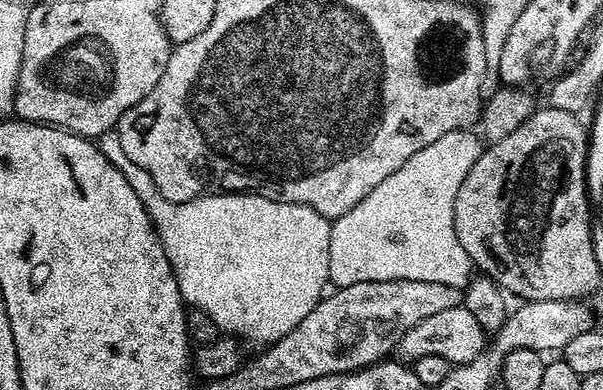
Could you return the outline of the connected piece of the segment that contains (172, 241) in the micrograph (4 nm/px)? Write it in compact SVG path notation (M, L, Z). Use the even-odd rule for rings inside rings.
M118 133L100 134L97 145L99 151L123 173L125 180L129 180L141 204L145 204L155 231L163 242L165 256L169 256L169 264L184 303L213 316L213 324L217 324L224 335L256 342L259 348L266 347L293 332L293 328L324 297L328 289L326 286L329 286L331 222L319 215L312 206L278 202L264 198L258 192L205 194L202 198L188 202L165 200L157 184L153 184L153 176L149 176L145 168L137 168L137 164L125 156L125 148L121 148Z

